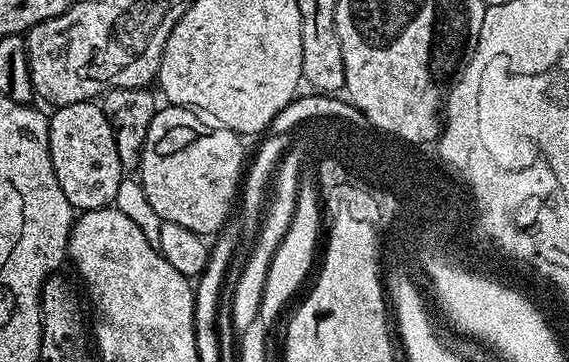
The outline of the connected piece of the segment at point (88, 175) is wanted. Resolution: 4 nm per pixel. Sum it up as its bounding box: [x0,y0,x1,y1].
[49,100,125,196]

